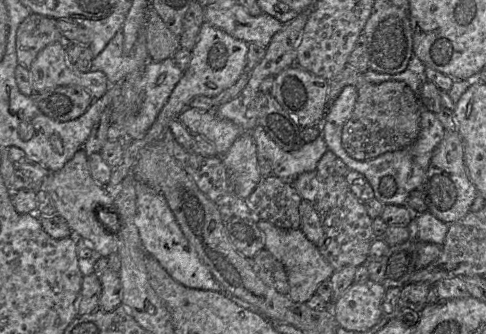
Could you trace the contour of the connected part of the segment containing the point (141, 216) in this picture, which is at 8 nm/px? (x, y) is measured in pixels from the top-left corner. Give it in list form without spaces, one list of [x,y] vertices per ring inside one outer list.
[[[141,182],[136,183],[136,194],[137,209],[134,223],[139,230],[141,241],[146,251],[160,263],[174,280],[189,288],[220,292],[237,305],[257,312],[257,307],[229,292],[215,280],[208,267],[185,237],[162,194]]]

